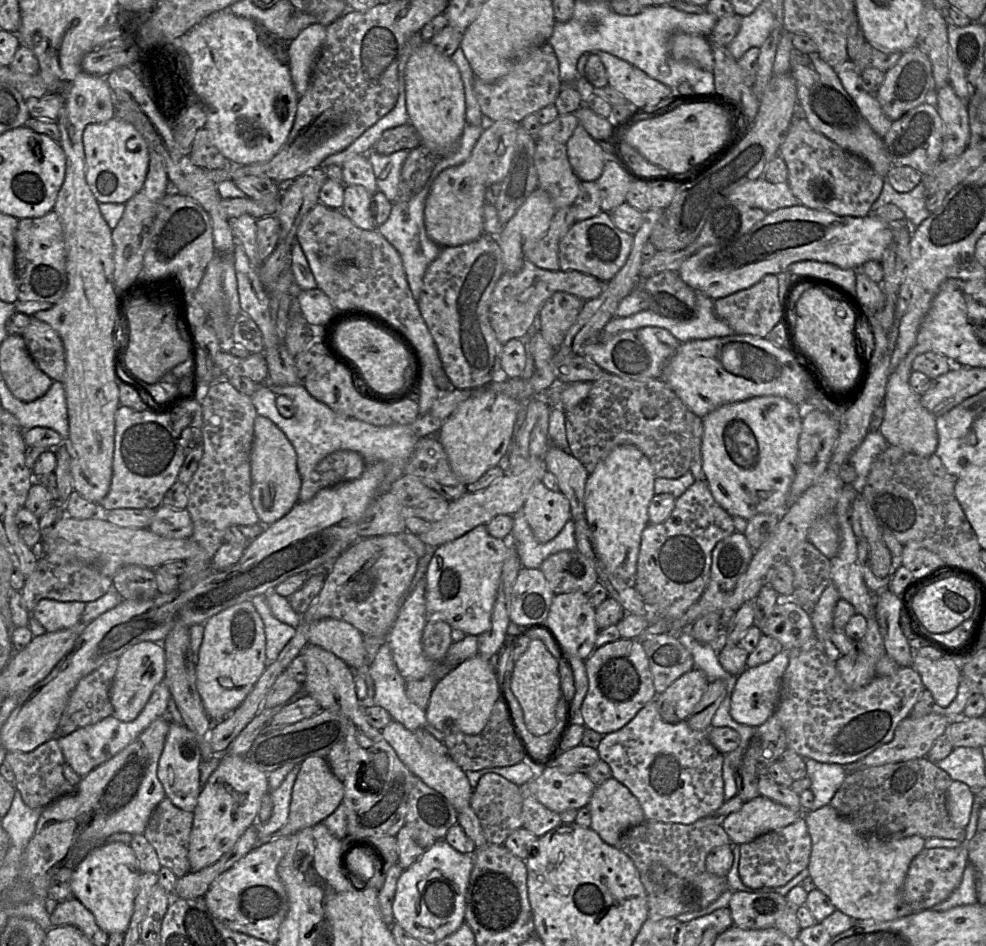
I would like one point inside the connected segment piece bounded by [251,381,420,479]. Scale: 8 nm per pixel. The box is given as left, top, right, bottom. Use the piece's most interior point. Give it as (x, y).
(315, 431)

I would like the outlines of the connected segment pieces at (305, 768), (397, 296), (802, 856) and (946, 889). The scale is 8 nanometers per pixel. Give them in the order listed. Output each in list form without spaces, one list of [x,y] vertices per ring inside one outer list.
[[[309,757],[300,763],[300,771],[292,788],[287,823],[277,832],[262,838],[258,845],[292,835],[299,830],[316,825],[327,818],[343,802],[344,784],[332,772],[324,757]]]
[[[319,201],[305,214],[298,226],[297,241],[307,258],[317,287],[330,298],[333,306],[338,309],[361,306],[377,312],[398,327],[413,342],[425,369],[430,371],[435,381],[435,373],[442,368],[436,345],[419,311],[418,303],[412,296],[398,251],[376,228],[362,229],[356,226],[341,209],[329,208]]]
[[[804,817],[774,831],[769,831],[753,841],[739,845],[739,876],[749,888],[781,887],[802,870],[807,869],[812,849],[811,837]]]
[[[965,844],[958,848],[923,849],[910,863],[902,889],[904,901],[914,912],[932,909],[959,886],[968,864]]]

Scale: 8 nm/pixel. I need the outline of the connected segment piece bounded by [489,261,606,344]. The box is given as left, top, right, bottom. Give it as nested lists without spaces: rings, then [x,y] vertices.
[[[525,261],[520,271],[503,273],[494,287],[489,305],[489,321],[498,341],[505,344],[511,339],[523,339],[536,325],[545,301],[557,292],[572,294],[584,301],[598,297],[606,283],[577,271],[543,270]]]

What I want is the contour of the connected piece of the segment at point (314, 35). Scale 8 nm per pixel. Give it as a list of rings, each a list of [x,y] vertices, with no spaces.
[[[317,23],[304,28],[289,42],[288,66],[298,97],[305,93],[309,79],[326,37],[326,27]]]

